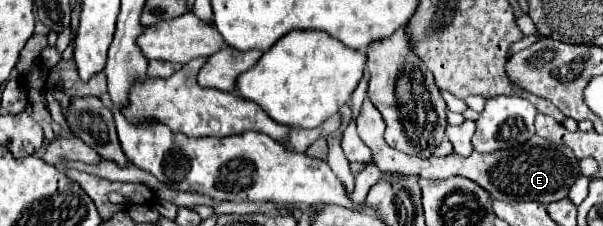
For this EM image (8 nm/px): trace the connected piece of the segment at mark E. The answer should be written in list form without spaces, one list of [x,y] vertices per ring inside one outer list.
[[[364,99],[360,115],[356,119],[358,135],[360,139],[372,149],[372,163],[384,171],[384,173],[400,173],[400,175],[418,175],[428,179],[448,179],[454,175],[466,177],[470,181],[476,181],[482,189],[486,189],[492,197],[500,201],[540,201],[544,205],[560,201],[566,197],[568,189],[572,187],[572,181],[576,175],[580,175],[578,159],[568,147],[552,145],[550,141],[544,141],[542,137],[532,137],[524,145],[516,149],[504,149],[500,153],[476,153],[472,151],[470,157],[460,157],[456,153],[446,157],[416,157],[406,155],[402,151],[396,151],[386,145],[382,133],[384,133],[384,119],[380,111],[372,105],[370,99]]]

